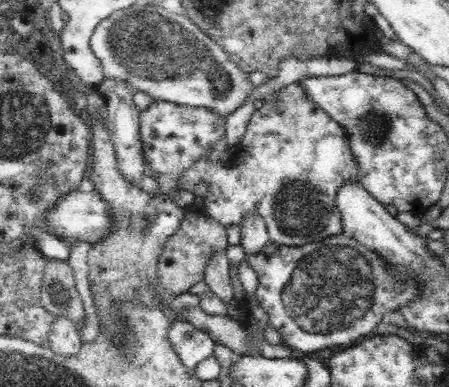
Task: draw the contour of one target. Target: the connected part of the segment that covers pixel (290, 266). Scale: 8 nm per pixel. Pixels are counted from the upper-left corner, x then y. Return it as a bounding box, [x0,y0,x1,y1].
[245,235,410,353]

